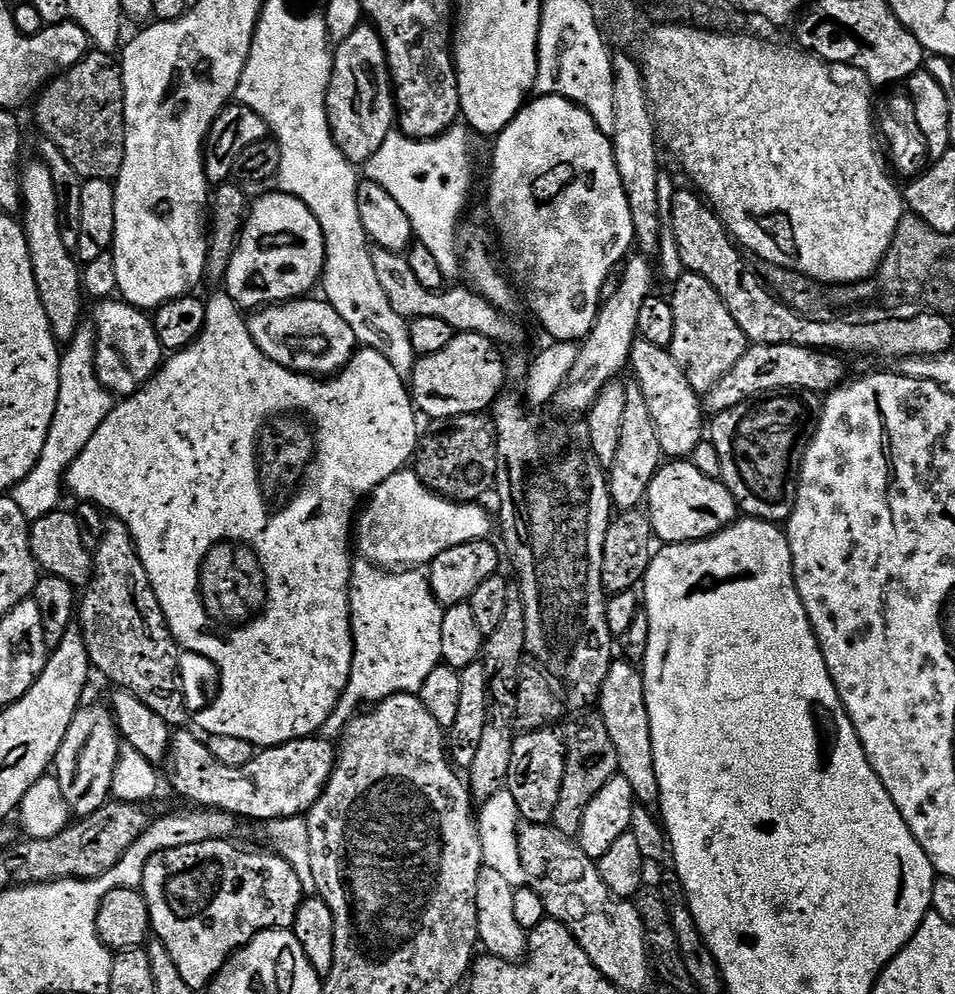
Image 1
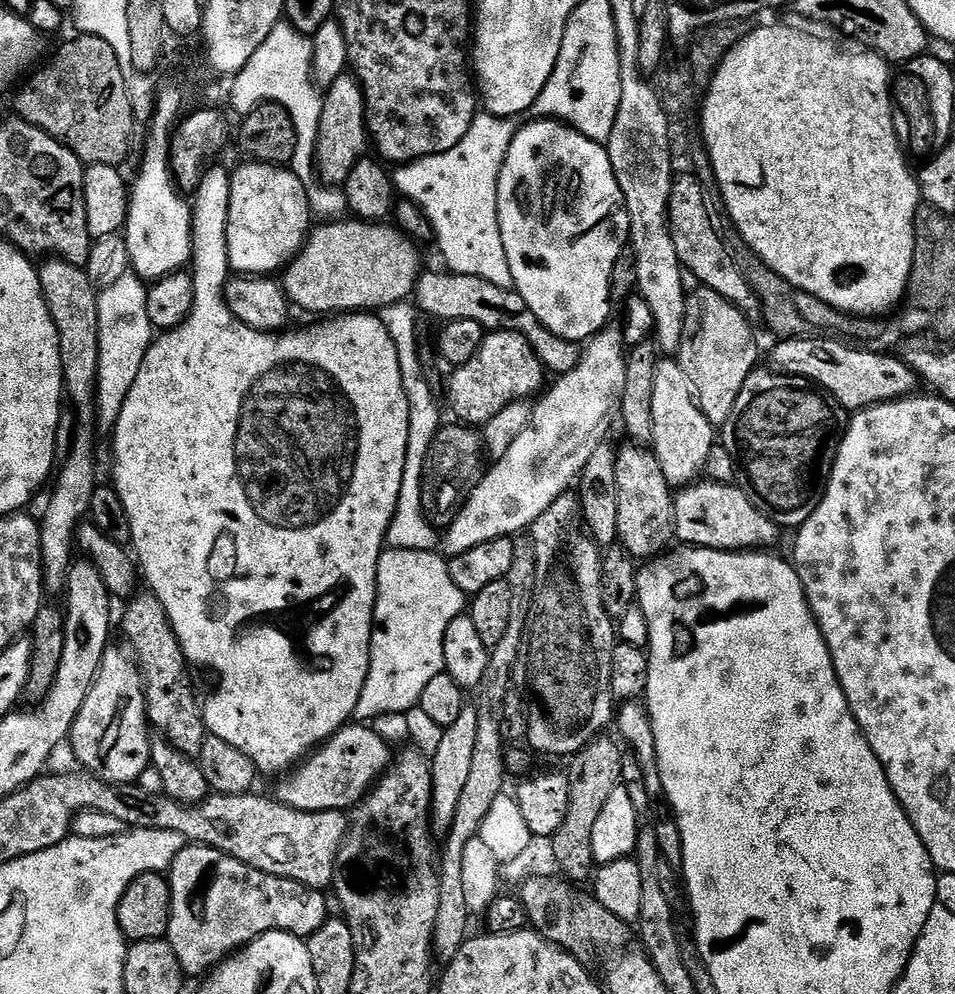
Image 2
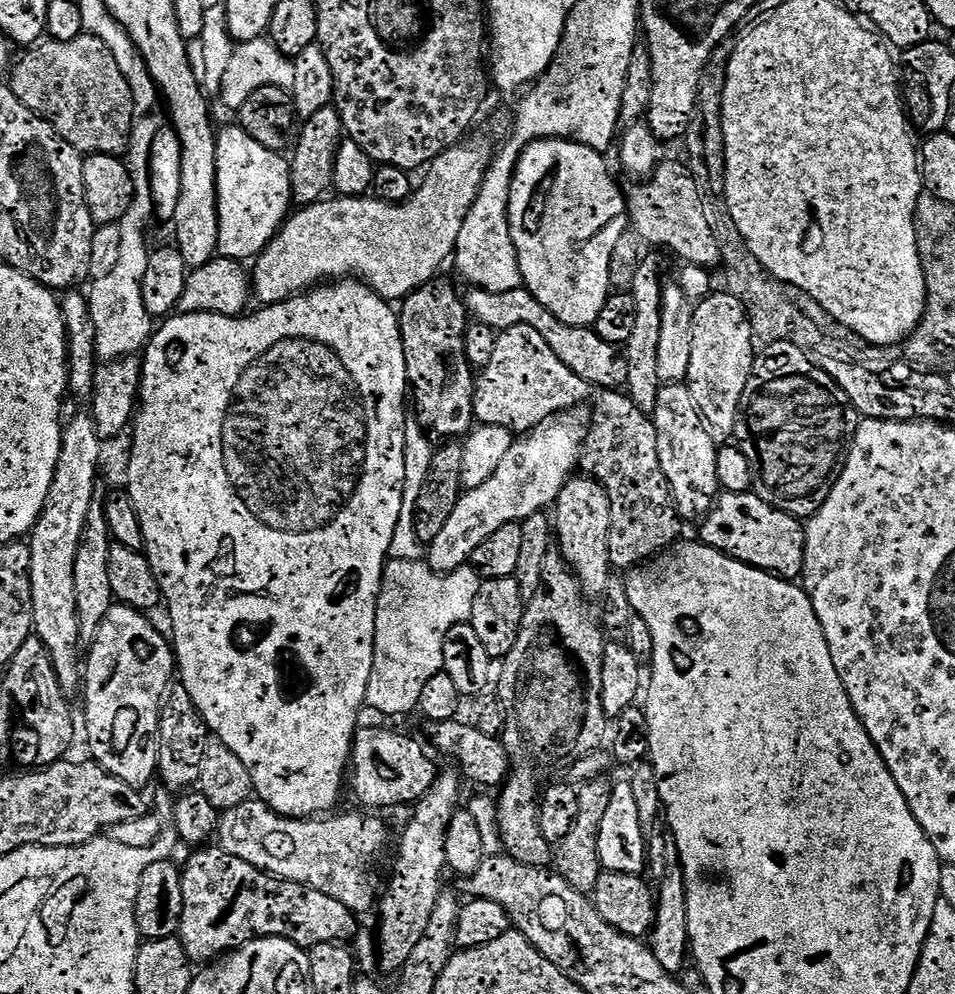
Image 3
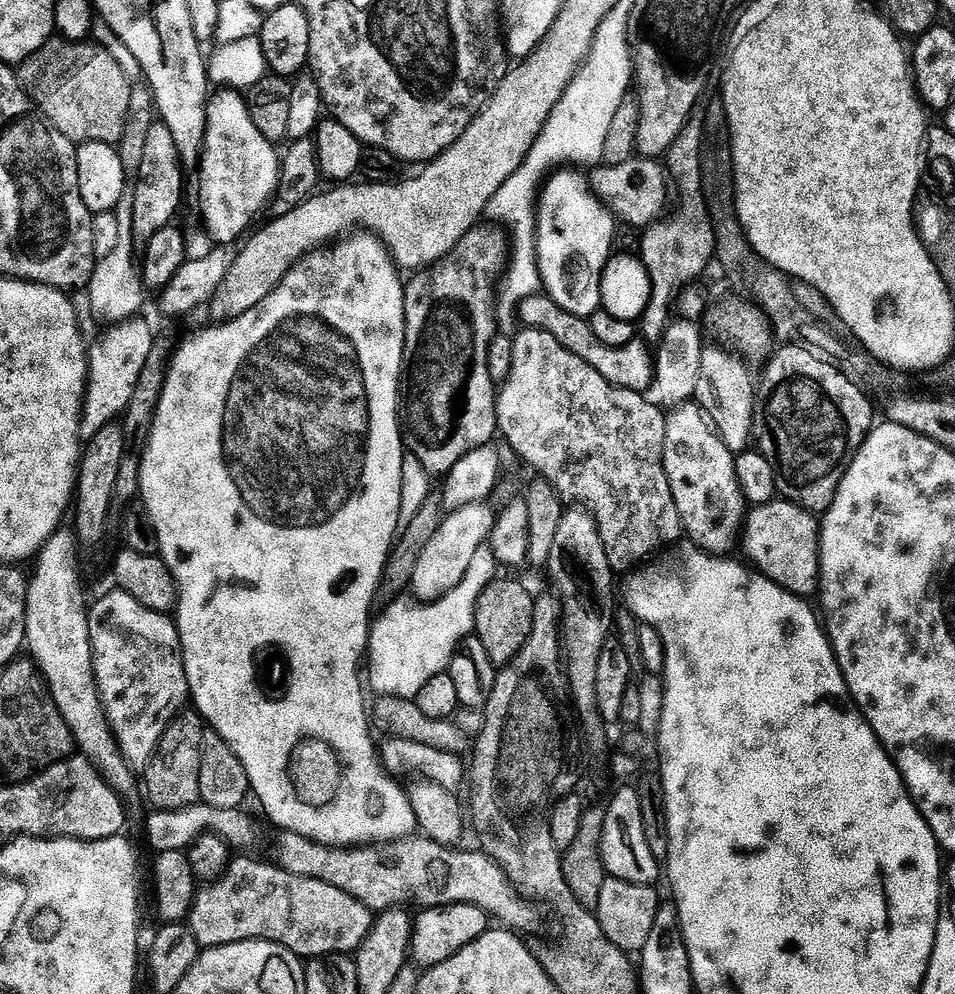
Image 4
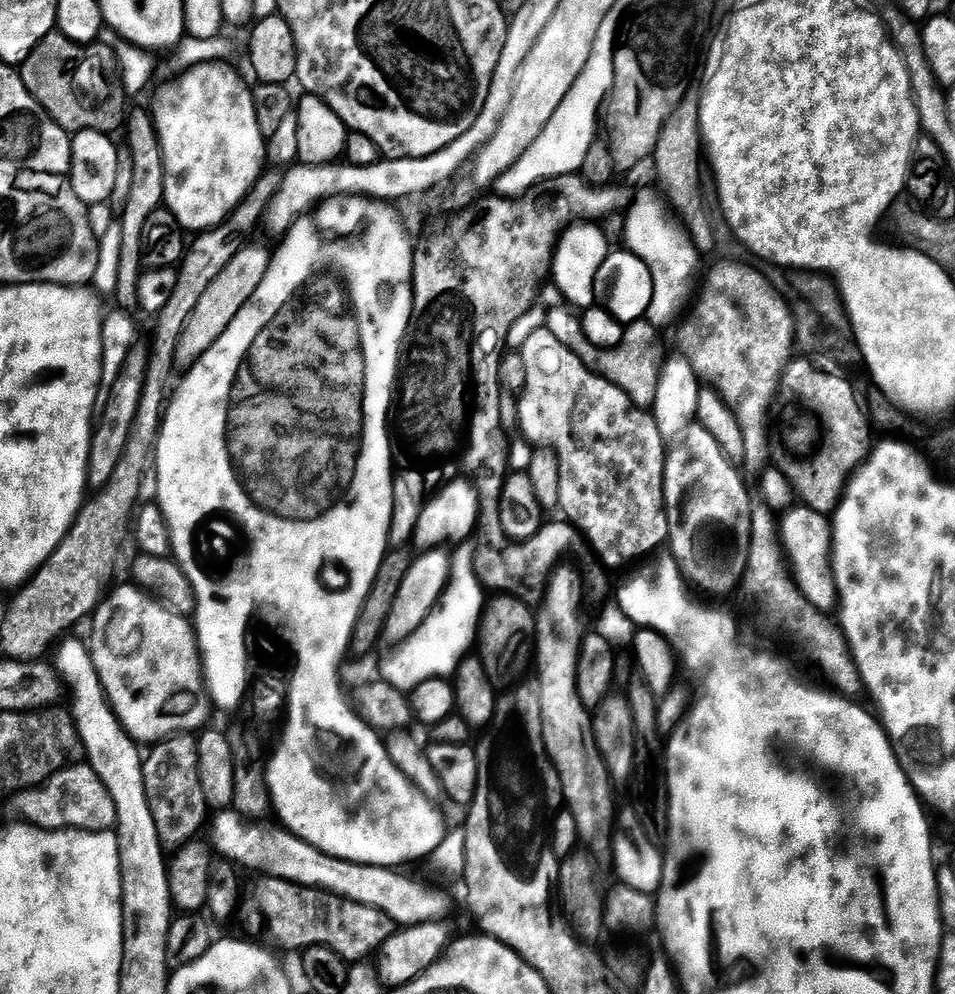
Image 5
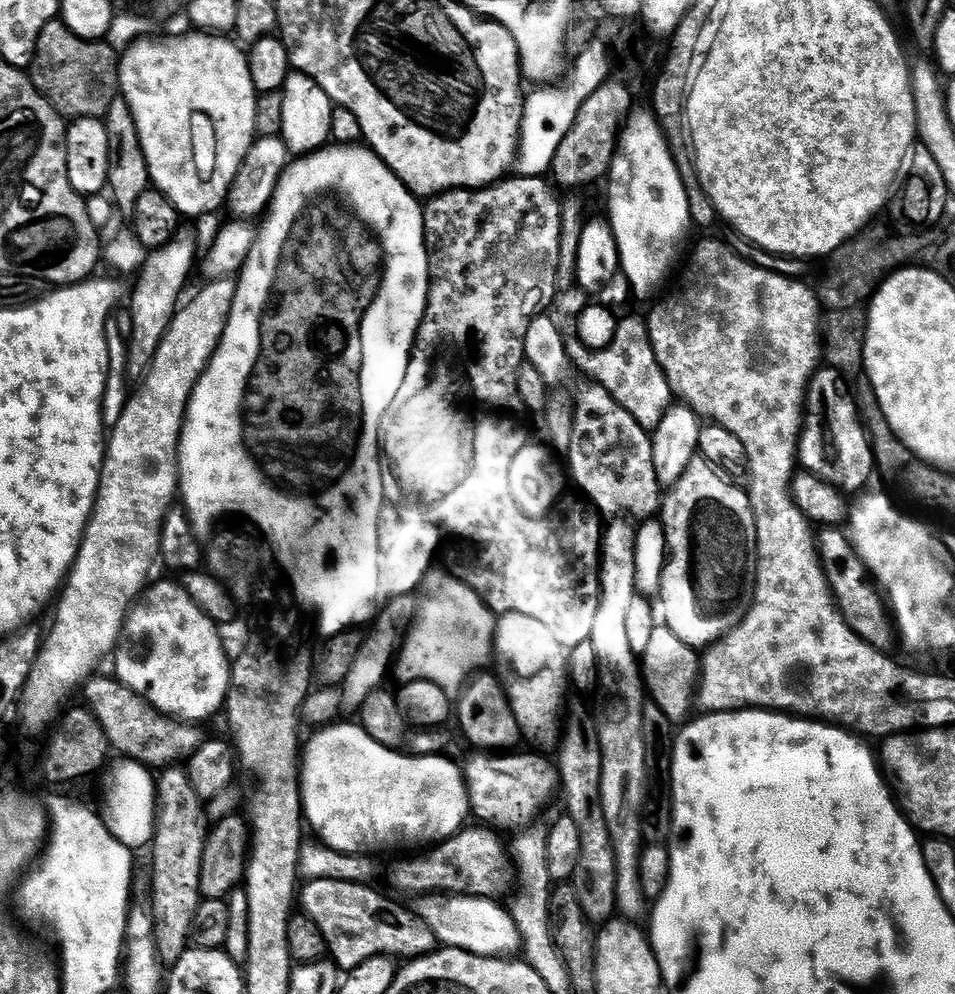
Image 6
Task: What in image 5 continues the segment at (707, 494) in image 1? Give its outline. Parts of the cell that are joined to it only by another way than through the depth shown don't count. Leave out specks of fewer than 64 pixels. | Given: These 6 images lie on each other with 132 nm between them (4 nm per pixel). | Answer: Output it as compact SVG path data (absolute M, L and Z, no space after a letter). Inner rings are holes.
M793 506L783 513L778 531L791 575L800 592L818 611L828 614L837 607L836 580L832 576L832 525L823 512Z

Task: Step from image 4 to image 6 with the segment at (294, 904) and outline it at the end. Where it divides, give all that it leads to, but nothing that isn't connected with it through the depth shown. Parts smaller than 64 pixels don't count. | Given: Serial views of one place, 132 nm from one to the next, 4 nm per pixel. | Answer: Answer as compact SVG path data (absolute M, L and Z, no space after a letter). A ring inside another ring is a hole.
M309 879L298 896L303 915L312 920L324 936L337 969L351 970L375 956L419 958L437 951L436 936L413 911L379 896L362 882Z

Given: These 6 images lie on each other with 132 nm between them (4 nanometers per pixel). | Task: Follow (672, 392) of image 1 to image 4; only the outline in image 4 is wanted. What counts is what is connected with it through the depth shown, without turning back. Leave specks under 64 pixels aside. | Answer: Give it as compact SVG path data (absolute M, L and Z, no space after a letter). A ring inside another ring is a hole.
M689 402L680 405L667 417L668 425L666 426L666 442L664 443L664 469L666 470L666 478L670 482L670 494L674 494L674 506L678 506L678 514L680 515L680 526L685 537L689 536L691 543L700 551L708 553L713 558L724 558L735 548L738 548L738 541L742 536L742 529L746 519L746 501L742 490L740 489L740 483L738 482L738 474L736 473L736 456L733 452L725 446L720 437L716 435L707 415L702 411L699 403Z

